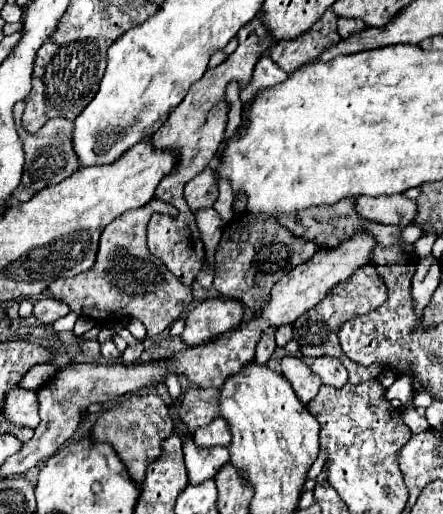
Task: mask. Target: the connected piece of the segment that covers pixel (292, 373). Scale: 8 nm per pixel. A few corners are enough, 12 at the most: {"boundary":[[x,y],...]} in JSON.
{"boundary":[[286,355],[282,375],[306,405],[322,381],[304,361]]}

